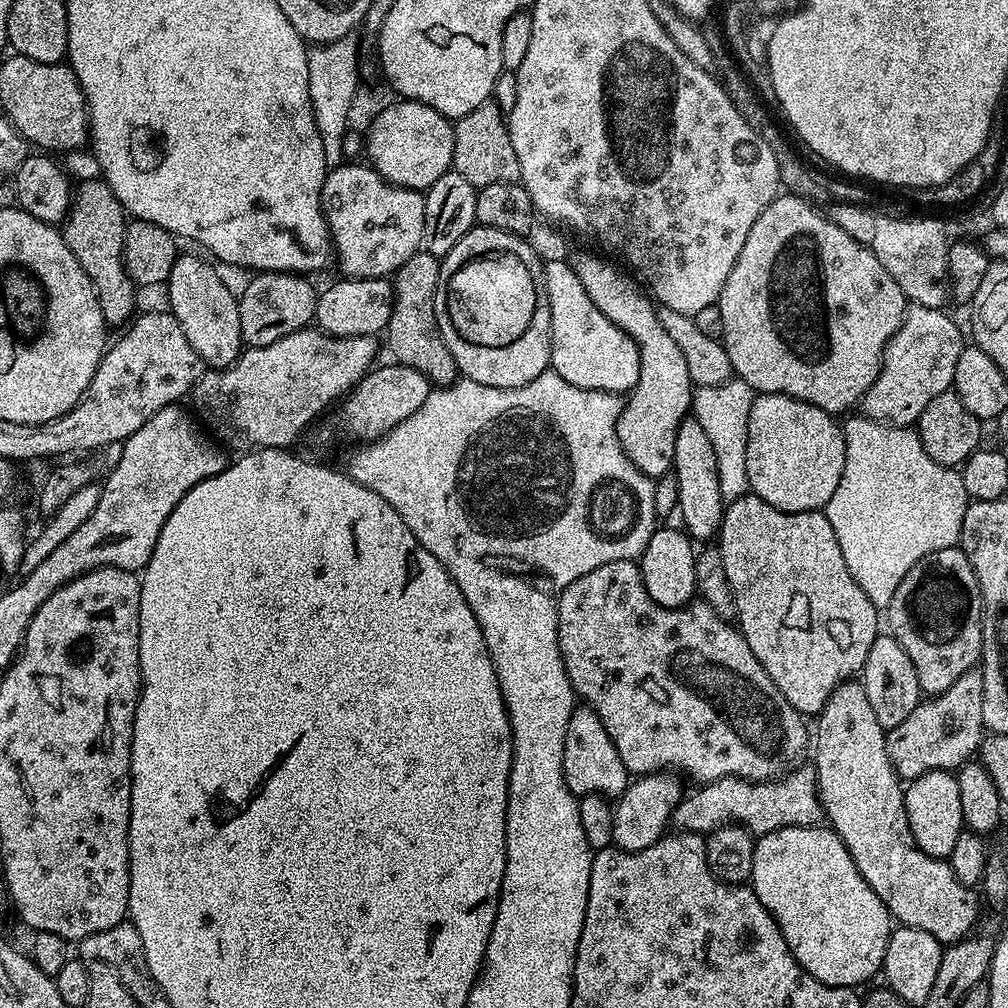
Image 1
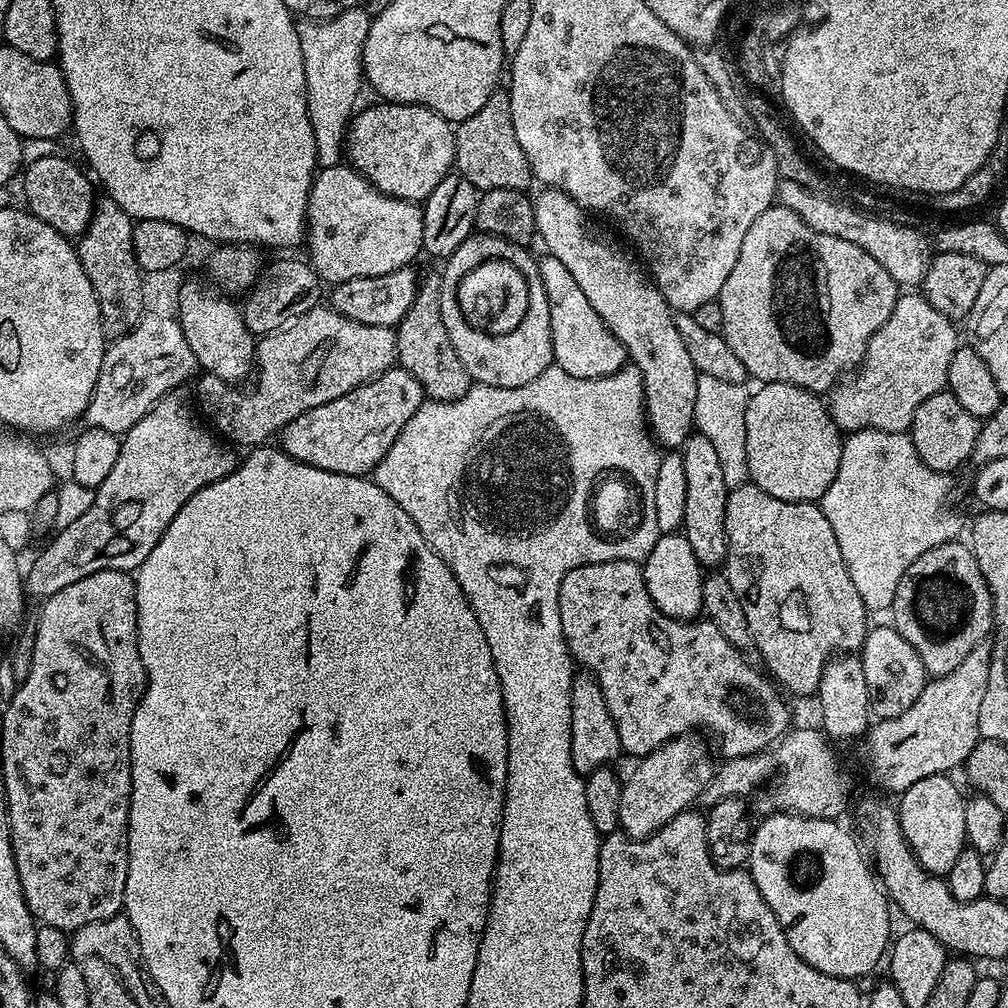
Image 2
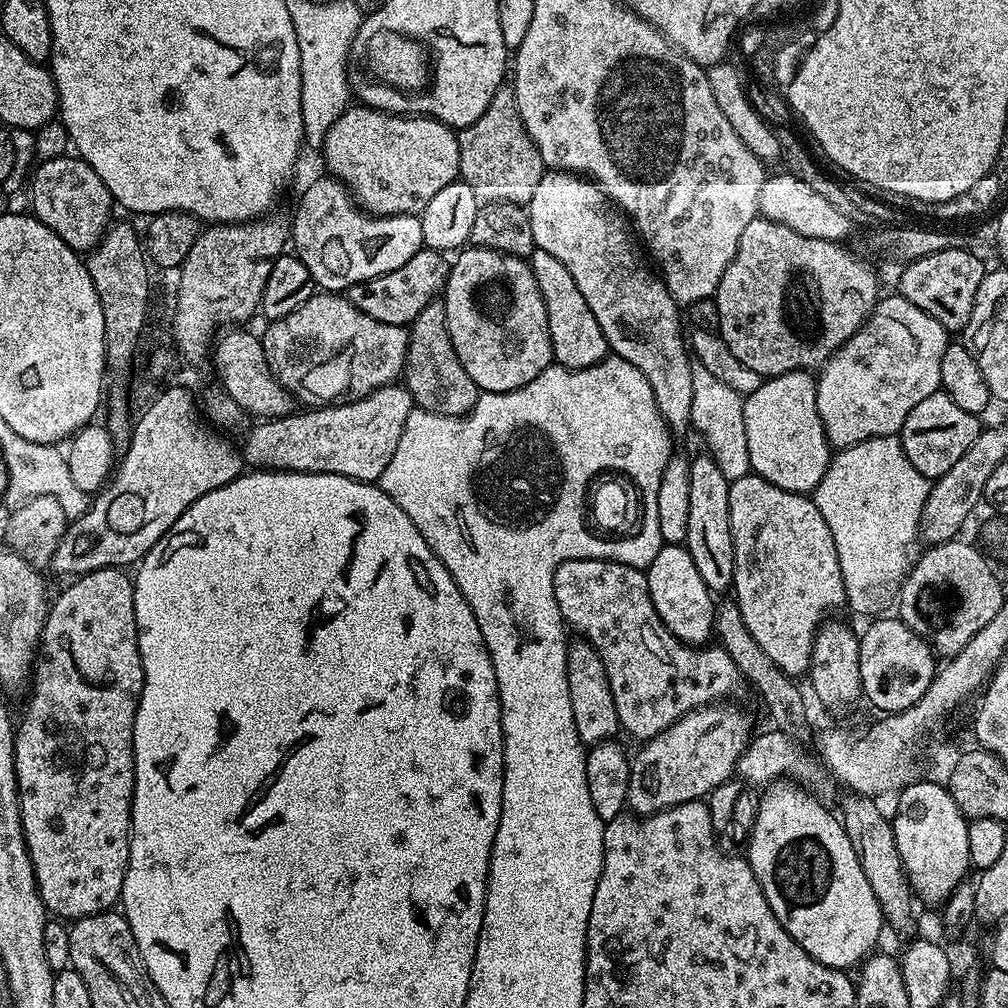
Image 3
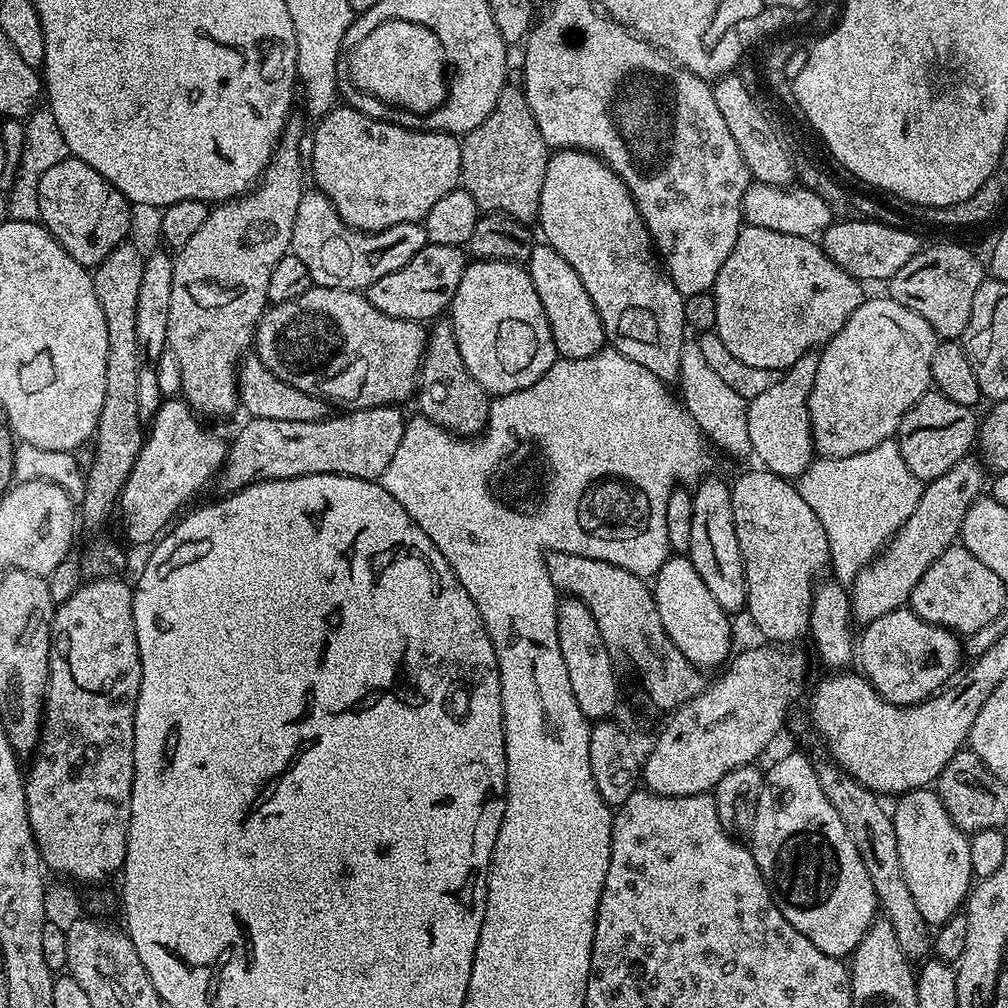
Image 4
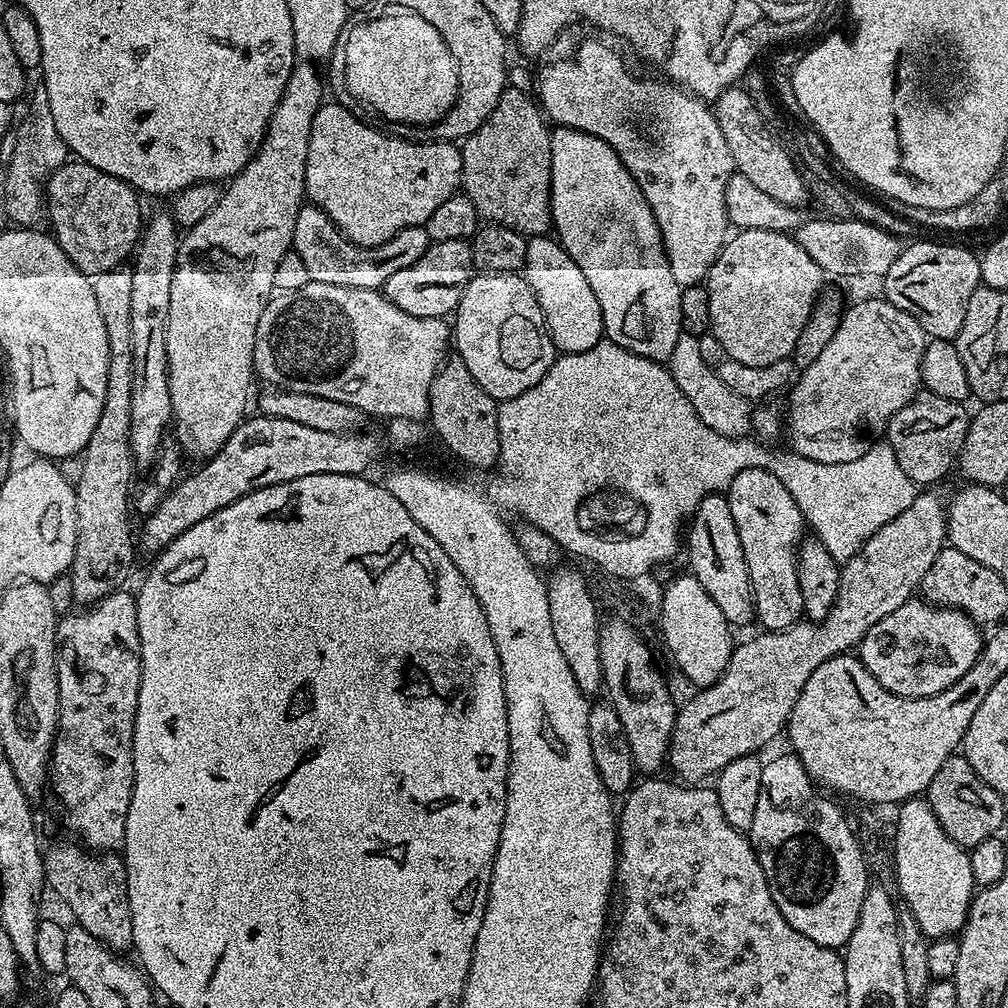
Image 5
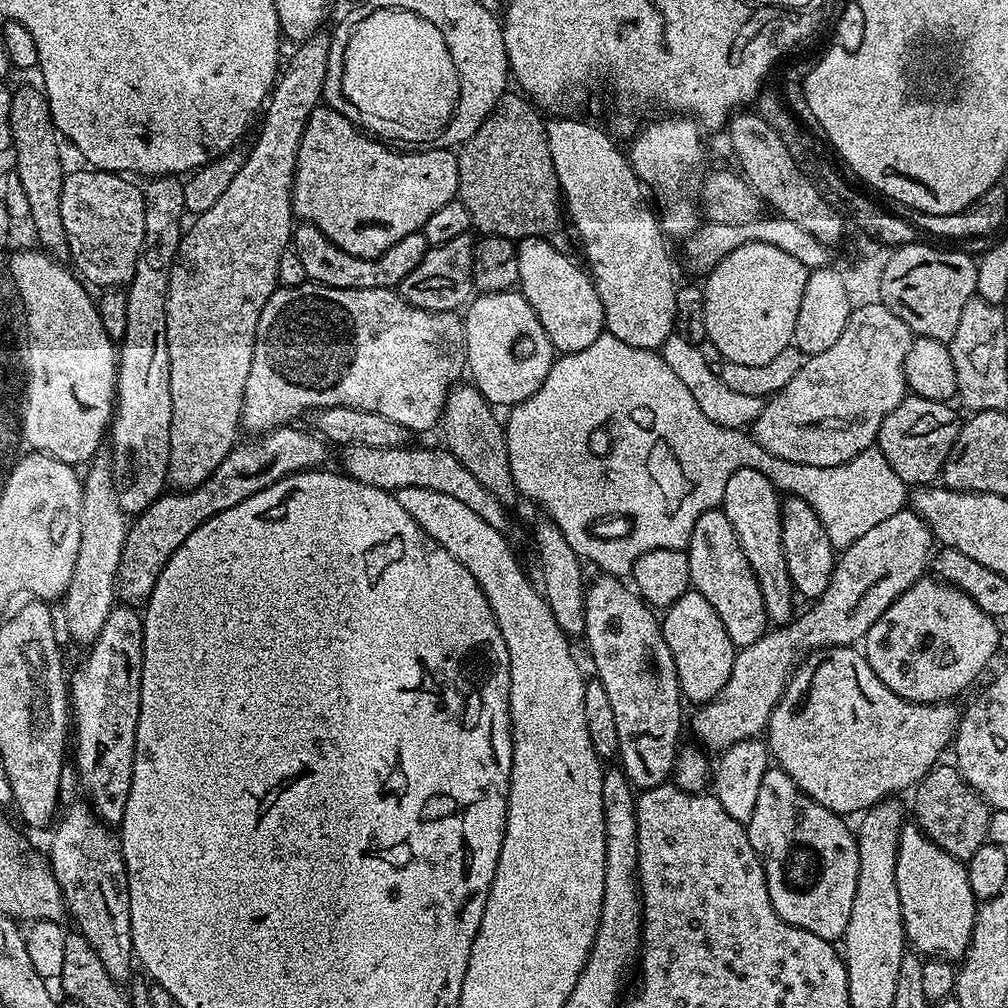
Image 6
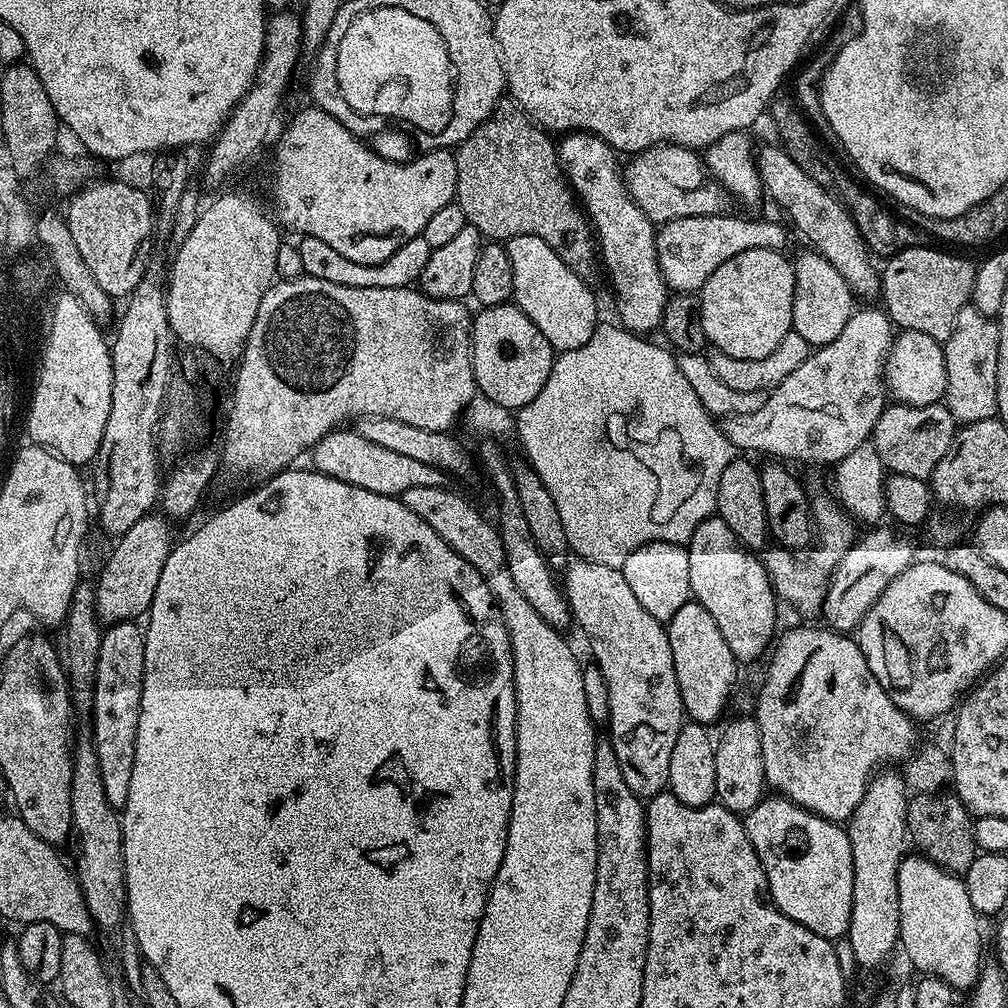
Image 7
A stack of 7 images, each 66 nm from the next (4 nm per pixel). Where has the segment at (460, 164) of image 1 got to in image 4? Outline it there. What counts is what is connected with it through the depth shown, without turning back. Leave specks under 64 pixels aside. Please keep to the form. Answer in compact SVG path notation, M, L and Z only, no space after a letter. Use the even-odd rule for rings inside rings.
M505 83L502 94L498 94L498 102L494 110L490 110L490 118L486 118L482 126L470 130L468 135L463 137L460 146L460 184L464 191L472 195L481 213L503 214L513 216L521 222L532 222L539 214L539 198L542 195L542 182L546 177L550 149L534 122L534 114L530 114L523 87L519 83L512 83Z

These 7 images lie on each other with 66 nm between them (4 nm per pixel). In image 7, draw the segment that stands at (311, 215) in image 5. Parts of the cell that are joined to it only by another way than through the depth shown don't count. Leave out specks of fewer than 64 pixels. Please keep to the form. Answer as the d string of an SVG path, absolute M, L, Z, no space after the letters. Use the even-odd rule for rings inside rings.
M424 235L410 238L388 260L380 264L359 264L350 262L350 258L342 258L338 250L326 246L319 238L313 236L299 237L298 247L302 254L302 270L305 276L322 278L326 282L334 282L338 286L354 286L355 288L407 288L415 285L420 279L426 262L430 262L432 247L426 242Z

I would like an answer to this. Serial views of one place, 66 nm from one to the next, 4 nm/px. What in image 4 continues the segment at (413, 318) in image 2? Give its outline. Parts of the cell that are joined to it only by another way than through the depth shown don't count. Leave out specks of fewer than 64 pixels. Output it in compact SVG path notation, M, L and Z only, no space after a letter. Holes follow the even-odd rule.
M440 318L431 325L428 332L428 345L424 347L424 361L420 364L420 379L414 393L414 404L417 404L419 415L446 431L465 438L475 437L483 433L488 425L489 393L466 370L466 362L462 362L462 354L458 354L458 342L454 338L451 319Z

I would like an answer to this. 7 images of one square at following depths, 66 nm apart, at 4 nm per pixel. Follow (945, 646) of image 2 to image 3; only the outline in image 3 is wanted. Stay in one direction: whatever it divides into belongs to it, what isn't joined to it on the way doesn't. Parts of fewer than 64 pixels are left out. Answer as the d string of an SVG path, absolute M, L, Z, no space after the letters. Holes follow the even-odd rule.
M953 538L925 549L915 557L900 585L898 616L914 634L927 638L941 657L951 658L998 614L1006 592L987 558L964 538Z

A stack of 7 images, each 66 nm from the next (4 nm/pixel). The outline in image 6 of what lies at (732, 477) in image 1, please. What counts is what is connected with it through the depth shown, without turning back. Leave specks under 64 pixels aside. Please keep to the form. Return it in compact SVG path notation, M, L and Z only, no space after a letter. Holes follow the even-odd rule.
M673 334L666 338L666 342L658 351L663 356L666 366L670 366L670 370L674 370L674 374L678 374L678 379L683 384L690 386L690 394L694 394L694 402L698 402L702 414L706 414L706 418L710 418L710 422L718 422L718 426L727 428L743 429L760 417L760 412L766 403L765 397L738 394L735 390L730 390L730 386L726 386L726 382L720 380L719 371L709 366L706 358L702 358L700 345L691 344L686 338Z

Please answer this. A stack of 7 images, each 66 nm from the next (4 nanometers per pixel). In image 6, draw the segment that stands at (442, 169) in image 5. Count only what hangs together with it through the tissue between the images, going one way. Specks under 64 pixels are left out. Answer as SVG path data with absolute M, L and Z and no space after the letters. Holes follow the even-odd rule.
M321 106L310 114L296 155L296 177L292 183L292 211L301 221L318 226L334 246L358 258L374 260L394 242L402 242L406 234L423 229L426 218L431 218L446 202L457 199L460 191L458 162L455 151L428 148L425 152L395 152L376 140L371 140L361 129L350 123L338 110Z

